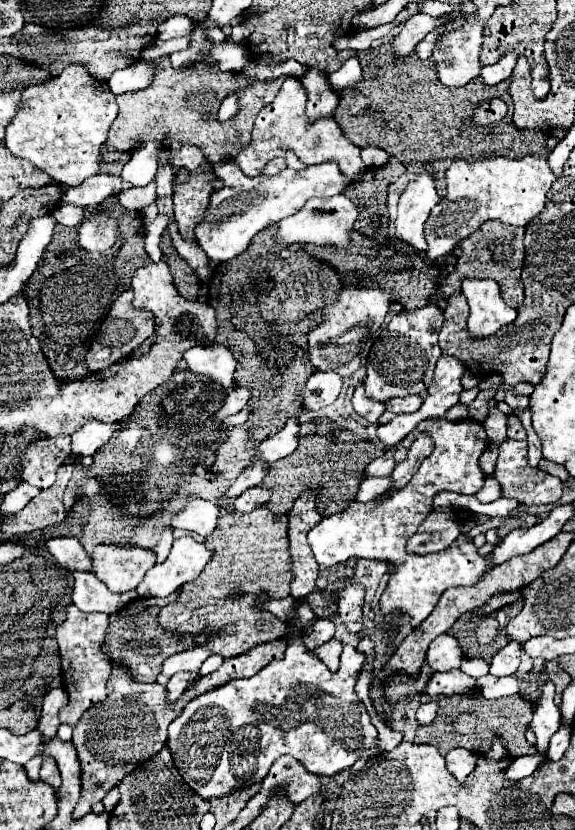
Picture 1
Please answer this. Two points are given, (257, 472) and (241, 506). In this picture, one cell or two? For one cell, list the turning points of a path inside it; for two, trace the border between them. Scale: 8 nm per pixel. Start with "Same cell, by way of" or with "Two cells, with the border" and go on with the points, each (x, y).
Two cells, with the border (235, 500), (239, 496), (241, 496), (241, 494), (243, 494), (245, 490), (253, 488), (253, 486), (261, 485)

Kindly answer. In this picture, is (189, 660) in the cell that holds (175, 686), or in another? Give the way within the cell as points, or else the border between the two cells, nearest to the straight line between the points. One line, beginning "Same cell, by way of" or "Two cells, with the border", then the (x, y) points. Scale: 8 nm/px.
Two cells, with the border (170, 677), (174, 676), (176, 673), (179, 673), (180, 671), (186, 671), (186, 673), (190, 673), (193, 675)

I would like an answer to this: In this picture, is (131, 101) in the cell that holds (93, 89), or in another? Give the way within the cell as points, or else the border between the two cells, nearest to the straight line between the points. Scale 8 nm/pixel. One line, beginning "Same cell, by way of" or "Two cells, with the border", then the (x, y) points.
Two cells, with the border (116, 95), (115, 100), (118, 106), (118, 114), (112, 127), (110, 127), (106, 145), (100, 149)

